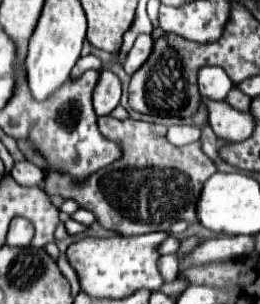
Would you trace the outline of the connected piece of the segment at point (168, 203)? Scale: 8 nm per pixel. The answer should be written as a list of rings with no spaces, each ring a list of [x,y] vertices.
[[[113,116],[99,118],[99,130],[105,138],[119,142],[125,150],[123,158],[107,168],[91,174],[83,184],[73,184],[69,176],[49,170],[45,190],[75,200],[81,208],[91,210],[103,228],[123,236],[169,230],[175,220],[197,222],[197,198],[203,182],[215,174],[215,164],[203,154],[201,142],[173,146],[167,140],[167,128],[161,124],[137,122],[133,118],[117,120]]]

